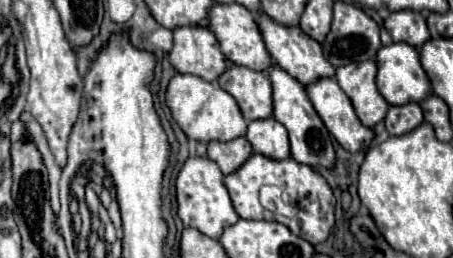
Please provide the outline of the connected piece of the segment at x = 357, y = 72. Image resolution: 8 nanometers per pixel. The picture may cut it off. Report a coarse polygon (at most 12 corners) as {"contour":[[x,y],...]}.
{"contour":[[375,60],[341,66],[335,74],[367,128],[389,104],[377,90]]}

